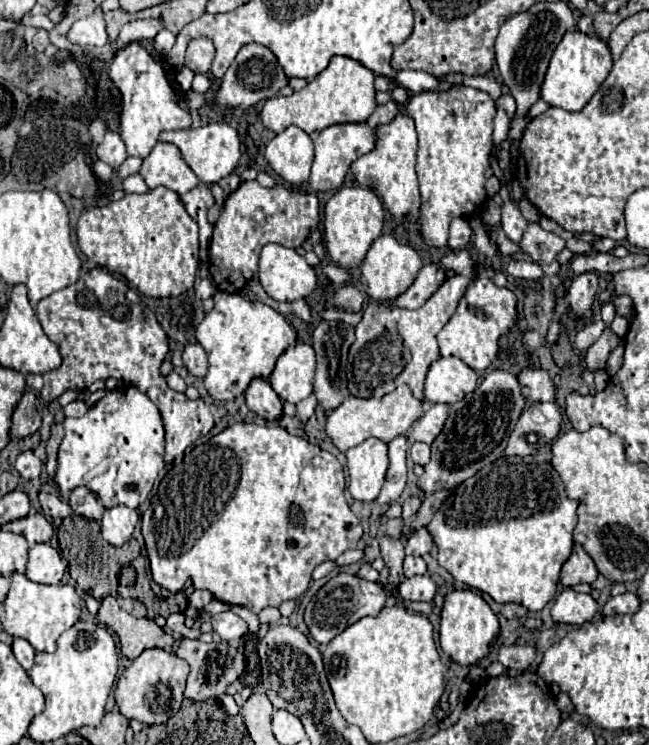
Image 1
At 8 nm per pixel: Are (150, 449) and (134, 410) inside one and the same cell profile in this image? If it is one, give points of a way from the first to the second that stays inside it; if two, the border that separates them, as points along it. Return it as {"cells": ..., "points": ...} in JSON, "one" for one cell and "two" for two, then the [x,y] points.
{"cells":"one","points":[[143,430]]}

